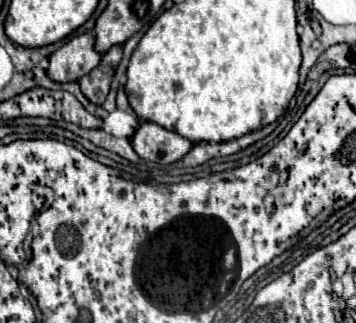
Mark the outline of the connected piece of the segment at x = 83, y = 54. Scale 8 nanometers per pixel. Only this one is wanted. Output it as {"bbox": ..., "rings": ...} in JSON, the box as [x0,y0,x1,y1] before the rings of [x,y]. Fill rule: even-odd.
{"bbox":[49,32,101,82],"rings":[[[91,32],[79,34],[65,42],[49,56],[49,78],[55,82],[75,82],[89,74],[101,60],[95,52],[95,36]]]}

